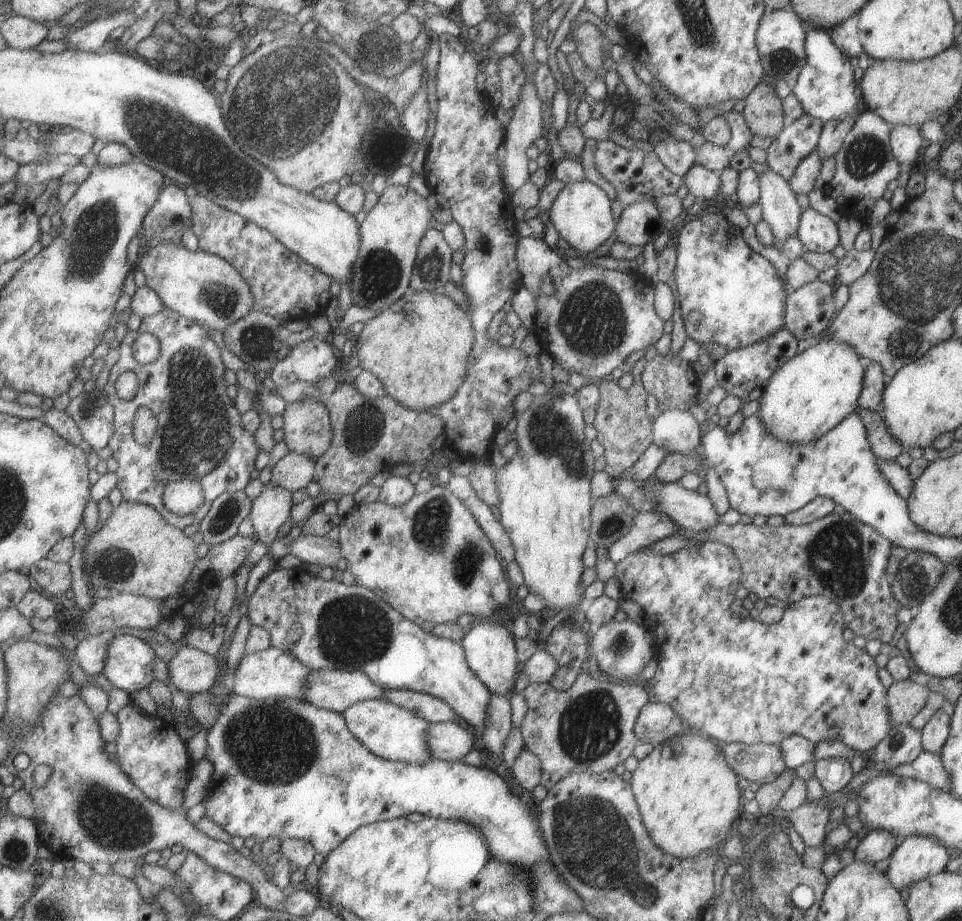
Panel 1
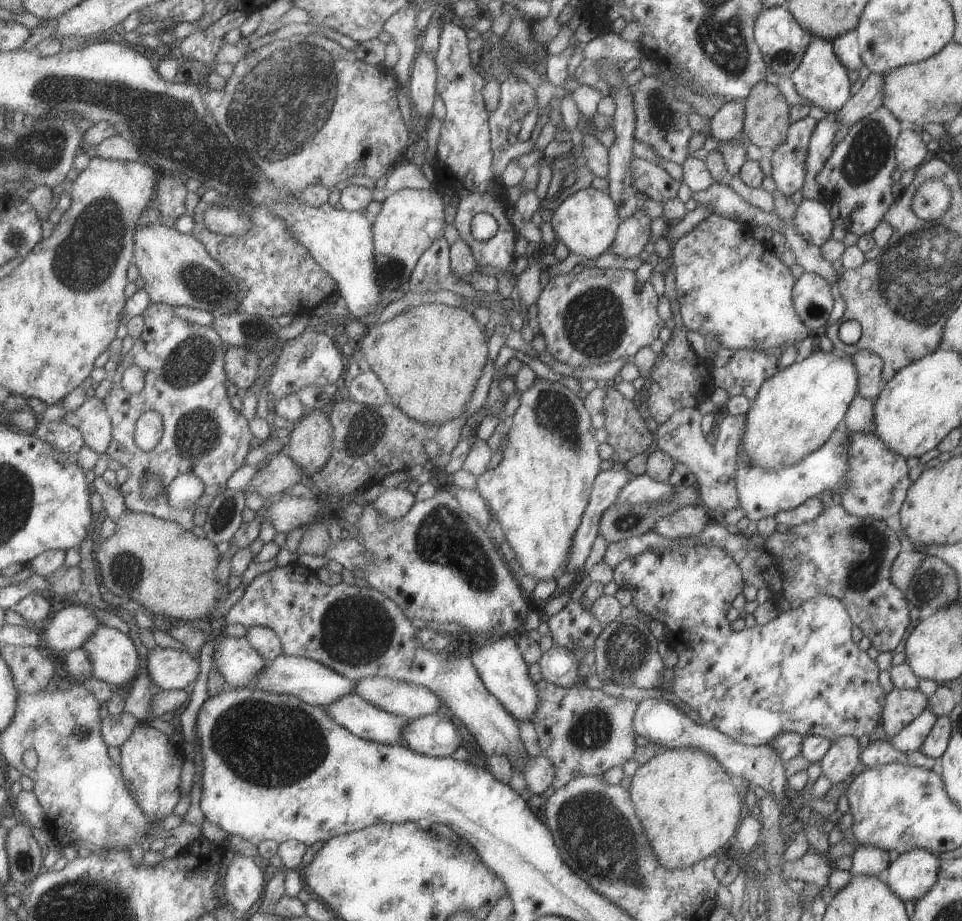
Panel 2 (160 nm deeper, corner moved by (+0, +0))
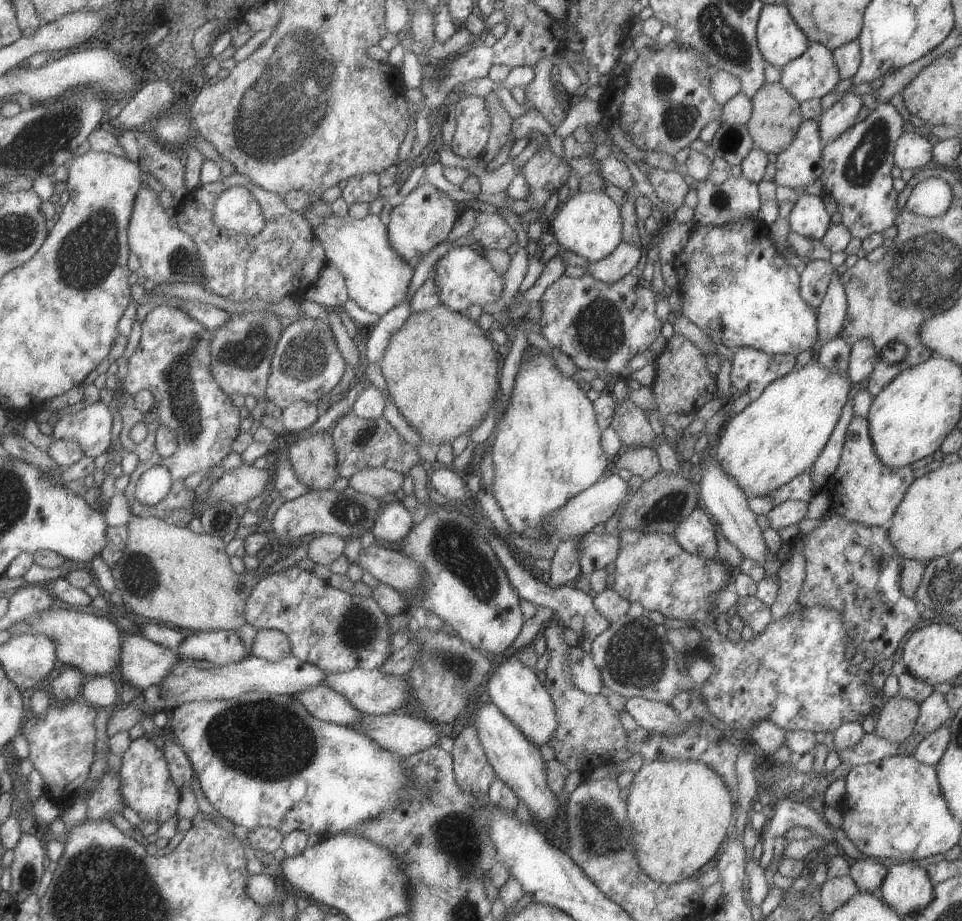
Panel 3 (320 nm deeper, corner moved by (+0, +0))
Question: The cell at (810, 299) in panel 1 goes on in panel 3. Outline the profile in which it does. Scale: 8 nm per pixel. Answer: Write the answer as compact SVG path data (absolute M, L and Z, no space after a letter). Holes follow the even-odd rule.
M810 259L806 265L800 267L798 289L802 299L812 309L817 308L822 301L834 272L829 260Z

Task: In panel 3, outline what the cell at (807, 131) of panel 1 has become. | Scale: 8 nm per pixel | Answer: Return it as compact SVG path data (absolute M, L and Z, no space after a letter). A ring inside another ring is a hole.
M803 119L789 146L776 156L772 181L776 185L805 188L822 176L822 147L818 122Z

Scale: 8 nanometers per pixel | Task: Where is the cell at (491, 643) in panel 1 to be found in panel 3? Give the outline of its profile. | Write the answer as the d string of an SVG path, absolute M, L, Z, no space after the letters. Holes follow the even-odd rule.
M516 655L509 656L501 664L495 664L486 681L486 691L490 702L501 711L507 720L530 743L547 744L553 738L558 720L555 714L554 702L547 689L539 683L537 675L532 669L523 666Z

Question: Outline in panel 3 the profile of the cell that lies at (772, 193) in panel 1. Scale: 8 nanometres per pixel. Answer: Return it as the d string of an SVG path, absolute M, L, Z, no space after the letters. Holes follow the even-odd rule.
M834 272L827 290L816 309L817 342L824 345L840 333L846 315L846 296L843 285Z

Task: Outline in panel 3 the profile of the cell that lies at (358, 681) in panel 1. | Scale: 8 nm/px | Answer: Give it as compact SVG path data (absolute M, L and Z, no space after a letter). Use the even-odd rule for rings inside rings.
M251 654L238 663L215 666L212 669L196 668L187 660L177 663L159 685L159 696L170 704L183 704L215 699L234 699L251 691L267 691L274 695L295 696L305 689L324 683L328 674L317 665L305 662L294 654L271 662Z

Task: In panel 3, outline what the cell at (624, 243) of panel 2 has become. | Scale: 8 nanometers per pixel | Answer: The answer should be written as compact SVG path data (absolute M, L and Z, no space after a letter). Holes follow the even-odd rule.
M622 240L611 254L594 263L589 263L586 266L586 272L597 280L607 284L612 283L630 273L630 270L641 258L640 249L633 243Z

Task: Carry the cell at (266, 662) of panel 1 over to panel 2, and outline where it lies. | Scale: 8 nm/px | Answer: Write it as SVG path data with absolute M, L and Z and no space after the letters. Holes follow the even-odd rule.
M224 634L215 639L213 666L233 688L248 688L269 663L253 648L247 637Z

